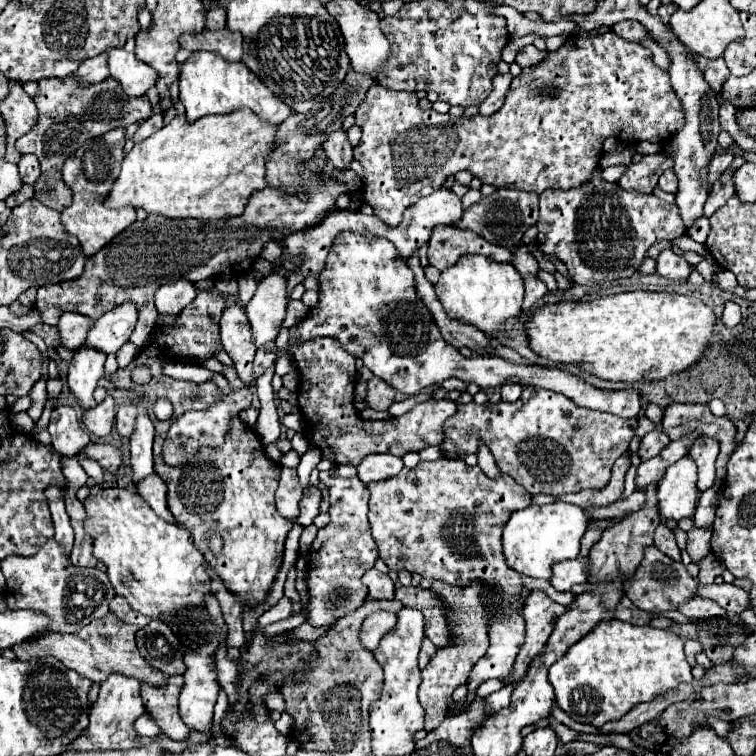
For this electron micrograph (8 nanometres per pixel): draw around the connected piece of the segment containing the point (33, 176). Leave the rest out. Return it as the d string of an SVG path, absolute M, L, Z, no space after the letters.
M27 154L27 156L23 156L21 158L21 162L19 162L19 176L21 176L21 180L25 182L25 184L35 184L37 182L37 178L39 178L39 162L37 162L37 158L33 156L33 154Z

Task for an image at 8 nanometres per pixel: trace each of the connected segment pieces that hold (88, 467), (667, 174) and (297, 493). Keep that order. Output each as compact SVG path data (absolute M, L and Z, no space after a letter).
M83 455L78 456L78 461L89 477L93 477L98 485L103 485L104 472L98 462Z
M665 170L659 178L659 188L665 190L665 192L671 192L675 194L677 192L677 176L673 174L673 170Z
M283 468L281 472L281 482L277 488L277 510L281 516L295 520L299 514L299 502L301 502L303 490L299 486L297 472L291 468Z

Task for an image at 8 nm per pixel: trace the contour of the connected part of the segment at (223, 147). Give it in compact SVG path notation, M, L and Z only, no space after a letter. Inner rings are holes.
M239 108L221 116L205 116L197 122L187 122L185 116L175 116L171 124L163 126L151 138L135 144L125 156L121 174L113 184L105 204L111 208L135 206L147 214L169 214L169 218L197 218L197 220L221 220L241 216L249 196L263 190L265 184L265 156L275 148L275 134L279 126L271 126L257 118L249 108Z

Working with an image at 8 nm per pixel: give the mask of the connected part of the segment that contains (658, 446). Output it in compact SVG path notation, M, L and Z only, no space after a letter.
M661 428L649 432L649 434L641 440L641 446L639 446L639 456L641 456L641 460L655 458L667 444L669 444L669 438L667 438L667 434L665 434Z

